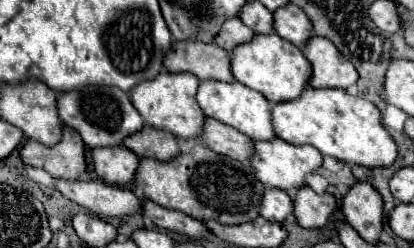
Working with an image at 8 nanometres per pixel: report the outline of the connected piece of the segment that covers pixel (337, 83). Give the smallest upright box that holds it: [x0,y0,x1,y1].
[304,38,358,88]

